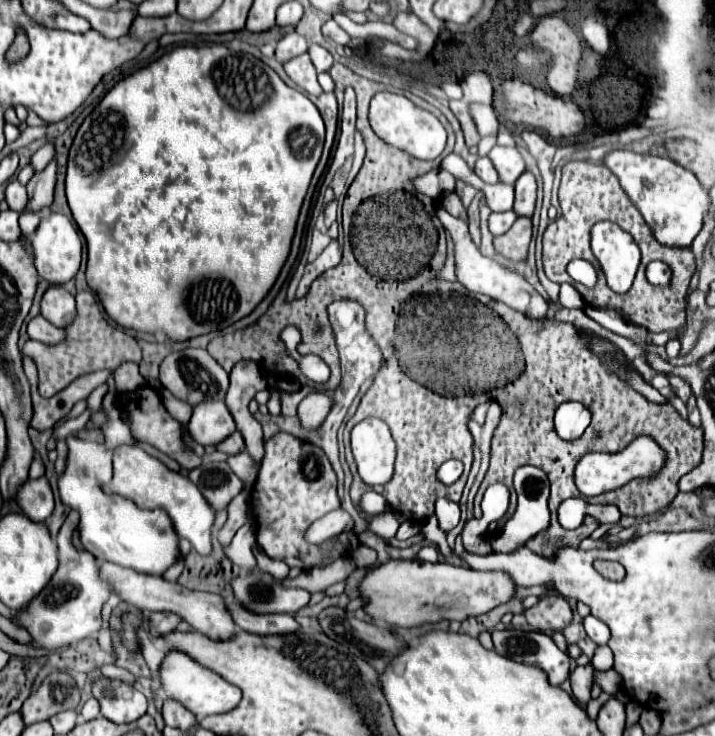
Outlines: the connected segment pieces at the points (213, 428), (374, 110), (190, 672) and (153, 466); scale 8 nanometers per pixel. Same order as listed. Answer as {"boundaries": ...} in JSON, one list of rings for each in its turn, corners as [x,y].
{"boundaries":[[[[203,400],[203,404],[193,406],[189,432],[201,446],[215,446],[217,442],[233,434],[235,422],[227,404],[221,400]]],[[[393,92],[375,94],[371,100],[371,108],[369,108],[369,122],[371,122],[373,132],[381,140],[385,140],[389,146],[393,146],[401,152],[407,152],[409,156],[413,156],[417,160],[433,160],[445,148],[447,134],[445,134],[443,124],[431,112],[417,108],[405,96],[399,96]]],[[[169,650],[161,668],[159,668],[159,680],[161,680],[161,692],[163,698],[177,700],[183,704],[189,712],[193,712],[197,718],[205,718],[209,714],[223,714],[233,710],[241,700],[241,690],[233,684],[229,684],[225,678],[221,678],[217,672],[205,668],[203,664],[197,664],[189,654],[181,650]]],[[[121,446],[113,454],[113,480],[107,486],[107,492],[121,494],[125,498],[131,498],[141,508],[163,508],[177,532],[179,538],[185,538],[191,542],[193,550],[201,556],[211,554],[211,536],[217,512],[211,508],[211,504],[205,500],[205,496],[199,492],[199,488],[179,472],[169,470],[165,464],[161,464],[157,458],[143,452],[139,446]]]]}

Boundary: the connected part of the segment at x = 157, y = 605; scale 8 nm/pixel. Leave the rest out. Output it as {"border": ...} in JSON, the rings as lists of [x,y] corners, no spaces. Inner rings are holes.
{"border":[[[111,562],[101,564],[101,576],[105,576],[105,580],[109,580],[115,586],[117,596],[123,598],[127,604],[131,604],[143,612],[173,612],[173,614],[181,616],[181,620],[187,622],[195,632],[201,632],[201,634],[209,636],[211,640],[217,640],[217,642],[231,640],[239,632],[225,598],[219,594],[195,592],[189,588],[183,588],[177,582],[167,582],[161,576],[141,574],[131,568],[111,564]]]}

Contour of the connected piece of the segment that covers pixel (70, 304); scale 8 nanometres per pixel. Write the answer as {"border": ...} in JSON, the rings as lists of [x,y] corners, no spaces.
{"border":[[[49,286],[41,300],[41,316],[57,328],[67,328],[77,318],[75,296],[63,286]]]}

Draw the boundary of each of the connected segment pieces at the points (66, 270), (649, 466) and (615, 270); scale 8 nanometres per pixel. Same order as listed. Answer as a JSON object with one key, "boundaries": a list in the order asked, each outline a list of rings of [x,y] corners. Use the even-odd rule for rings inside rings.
{"boundaries":[[[[51,212],[45,216],[35,234],[33,234],[33,252],[35,252],[35,268],[37,274],[49,284],[65,284],[69,282],[81,266],[81,234],[79,228],[61,212]]],[[[649,436],[635,438],[623,452],[617,454],[585,454],[575,468],[575,484],[583,496],[597,496],[627,484],[633,478],[651,478],[663,466],[665,454]]],[[[597,222],[591,230],[591,250],[597,256],[607,284],[615,292],[627,292],[639,268],[639,248],[617,224]]]]}

